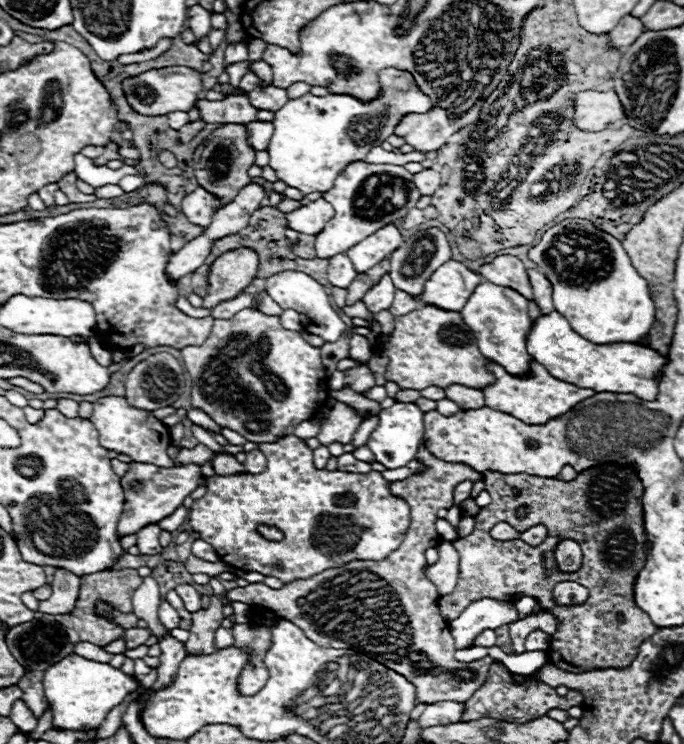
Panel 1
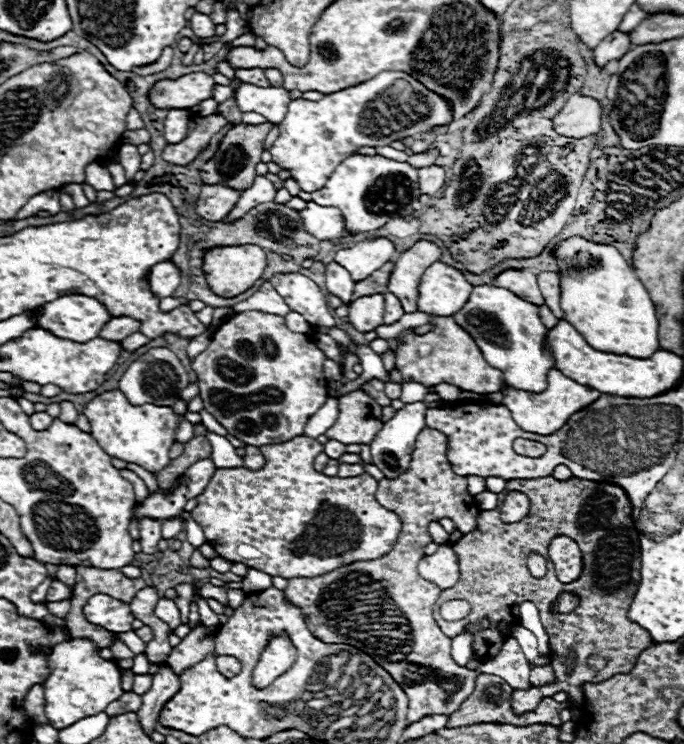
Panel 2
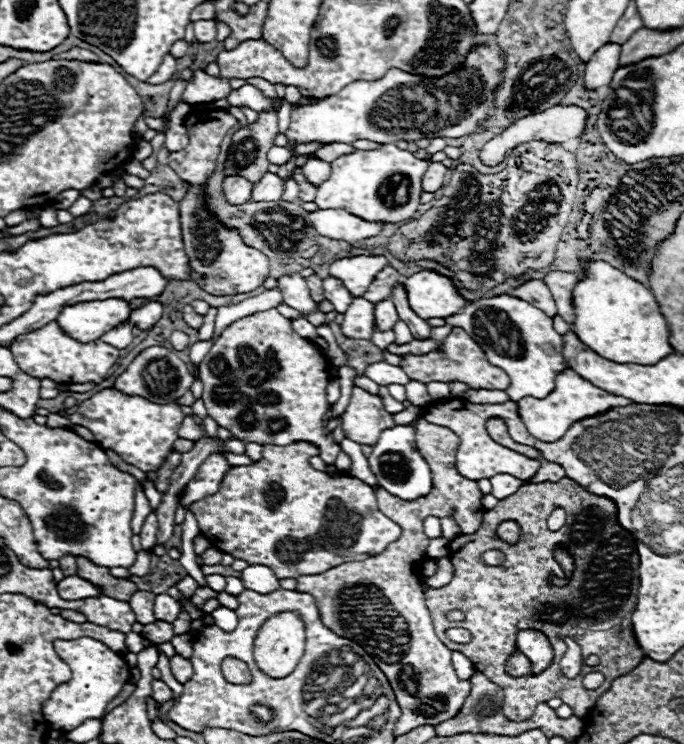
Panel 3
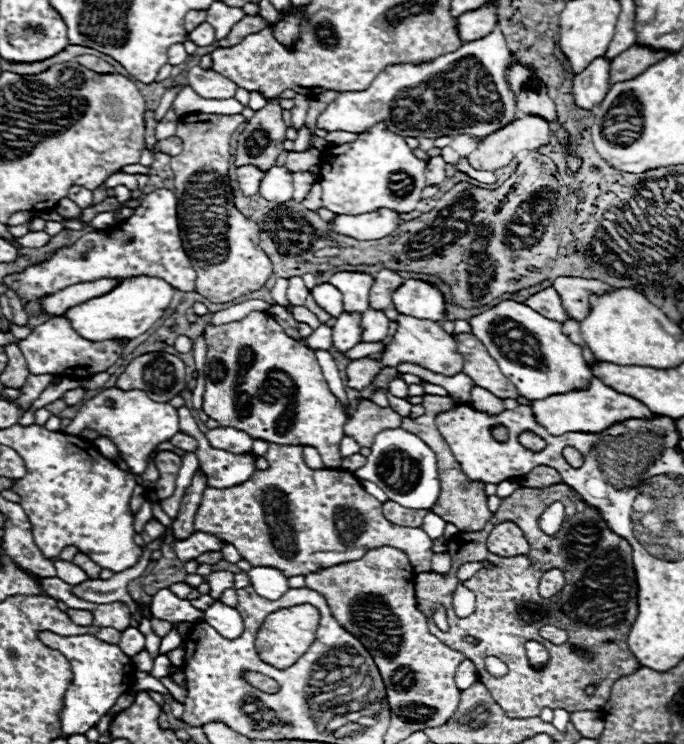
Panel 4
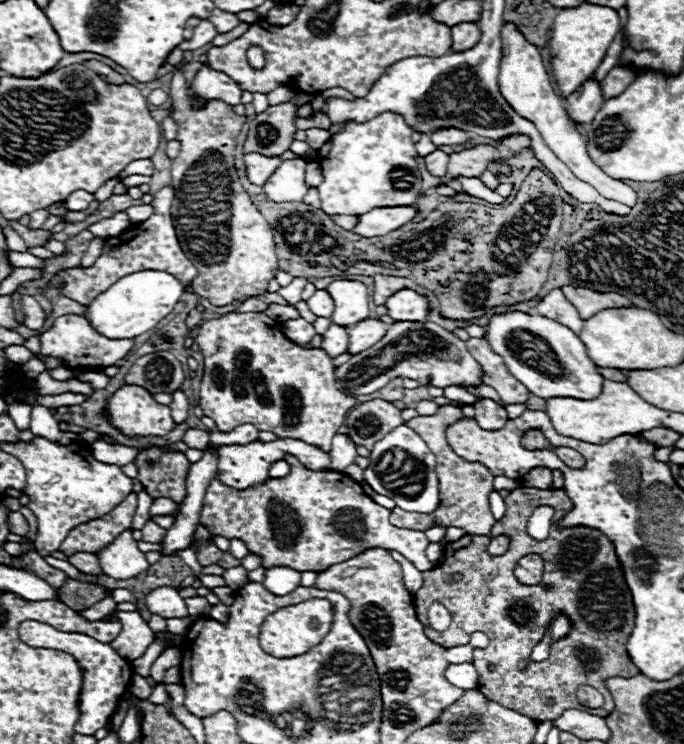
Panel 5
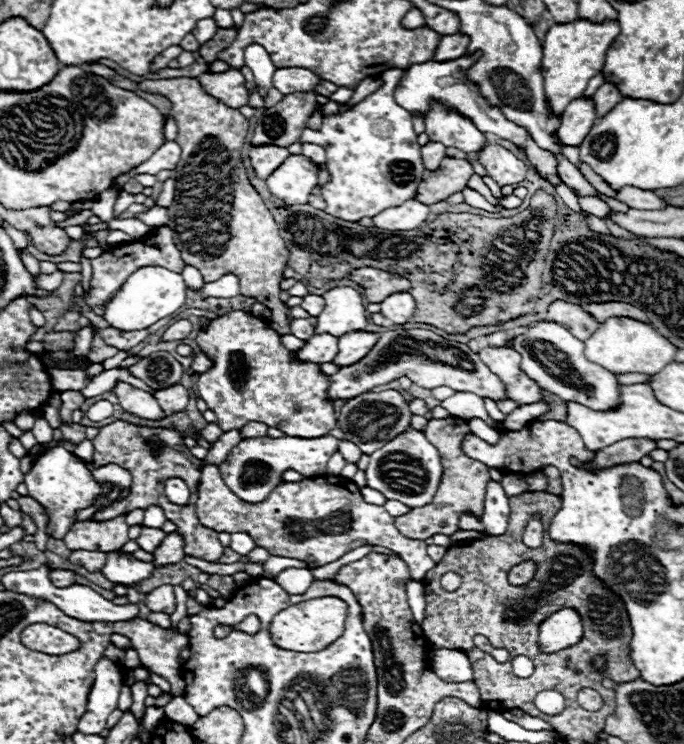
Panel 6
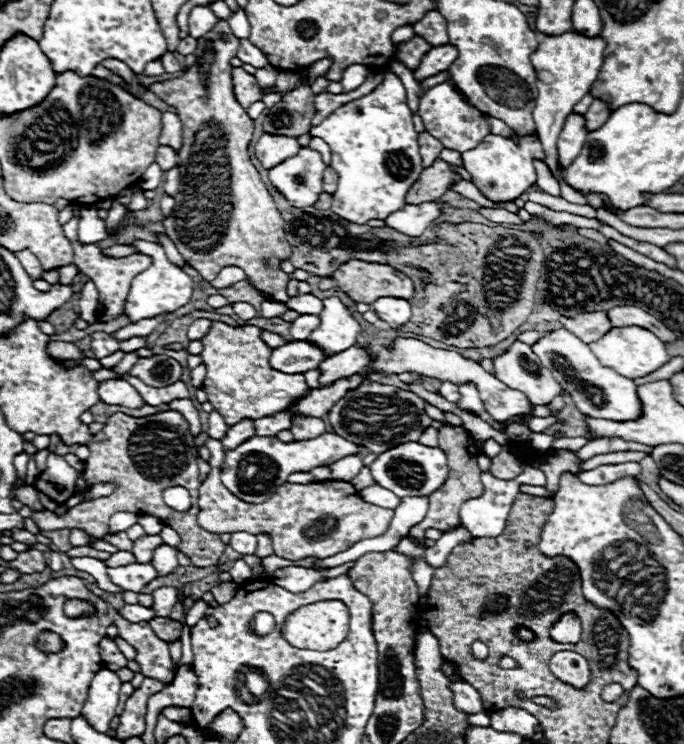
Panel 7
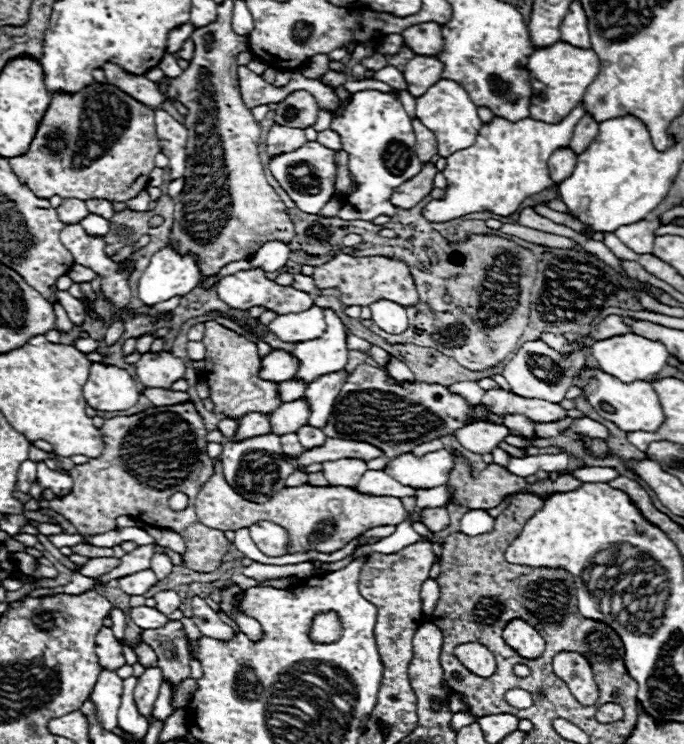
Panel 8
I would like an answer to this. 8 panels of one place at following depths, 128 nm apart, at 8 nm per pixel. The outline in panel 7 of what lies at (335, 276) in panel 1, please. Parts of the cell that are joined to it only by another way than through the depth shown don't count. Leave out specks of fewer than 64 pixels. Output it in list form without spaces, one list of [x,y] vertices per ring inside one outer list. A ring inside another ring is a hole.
[[[298,294],[288,298],[288,302],[284,302],[290,310],[294,312],[322,312],[322,300],[312,296],[312,294]]]

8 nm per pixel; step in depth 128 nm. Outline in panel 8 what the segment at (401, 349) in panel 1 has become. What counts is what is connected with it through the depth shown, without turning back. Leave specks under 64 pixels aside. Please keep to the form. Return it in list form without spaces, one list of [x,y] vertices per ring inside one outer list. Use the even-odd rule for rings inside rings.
[[[542,340],[534,342],[524,342],[520,350],[514,354],[514,358],[502,368],[502,376],[508,380],[510,388],[524,398],[534,398],[534,400],[548,400],[548,402],[562,402],[568,388],[572,386],[574,376],[584,368],[586,358],[590,356],[590,346],[580,348],[580,350],[570,350],[566,356],[550,348]]]

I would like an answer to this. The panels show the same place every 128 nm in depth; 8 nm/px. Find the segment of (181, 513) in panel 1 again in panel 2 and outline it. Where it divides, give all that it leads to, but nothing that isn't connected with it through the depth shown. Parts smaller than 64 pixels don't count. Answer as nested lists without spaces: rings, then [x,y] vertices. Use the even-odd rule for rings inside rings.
[[[182,516],[172,518],[172,520],[164,520],[162,522],[162,538],[174,538],[182,530],[182,524],[184,524]]]

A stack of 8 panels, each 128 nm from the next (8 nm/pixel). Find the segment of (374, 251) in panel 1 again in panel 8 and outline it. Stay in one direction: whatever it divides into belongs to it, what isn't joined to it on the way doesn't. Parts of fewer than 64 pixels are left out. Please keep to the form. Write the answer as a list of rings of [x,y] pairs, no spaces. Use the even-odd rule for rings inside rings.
[[[324,310],[324,316],[326,316],[324,336],[308,340],[304,344],[296,344],[292,352],[294,358],[298,360],[298,372],[294,380],[300,378],[306,384],[312,384],[324,374],[342,370],[348,360],[344,324],[332,310]]]

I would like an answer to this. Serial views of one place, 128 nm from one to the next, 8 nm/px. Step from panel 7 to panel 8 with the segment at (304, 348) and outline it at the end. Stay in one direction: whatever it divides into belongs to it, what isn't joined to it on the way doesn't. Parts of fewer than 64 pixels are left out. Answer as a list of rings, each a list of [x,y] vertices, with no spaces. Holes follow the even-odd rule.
[[[272,350],[262,358],[260,364],[260,378],[268,382],[284,382],[290,380],[298,370],[298,362],[294,360],[292,354],[282,352],[282,350]]]

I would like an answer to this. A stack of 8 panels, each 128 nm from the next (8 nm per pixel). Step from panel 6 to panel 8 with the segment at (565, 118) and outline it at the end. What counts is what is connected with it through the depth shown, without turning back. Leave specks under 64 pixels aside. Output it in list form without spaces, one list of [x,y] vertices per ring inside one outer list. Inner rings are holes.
[[[560,148],[560,152],[552,154],[552,160],[548,160],[548,172],[550,178],[560,184],[562,180],[566,180],[576,164],[576,156],[570,152],[570,148]]]

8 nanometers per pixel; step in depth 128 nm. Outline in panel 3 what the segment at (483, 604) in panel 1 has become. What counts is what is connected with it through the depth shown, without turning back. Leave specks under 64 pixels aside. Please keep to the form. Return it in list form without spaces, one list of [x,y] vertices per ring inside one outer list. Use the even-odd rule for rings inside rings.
[[[454,652],[454,654],[452,654],[452,660],[454,660],[454,668],[456,668],[458,678],[470,680],[470,676],[476,672],[476,668],[472,666],[472,662],[470,662],[462,652]]]

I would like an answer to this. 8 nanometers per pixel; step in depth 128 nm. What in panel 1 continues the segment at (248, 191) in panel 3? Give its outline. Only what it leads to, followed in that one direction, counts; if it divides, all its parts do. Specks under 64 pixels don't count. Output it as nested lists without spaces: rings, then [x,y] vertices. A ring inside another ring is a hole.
[[[200,186],[182,200],[182,214],[192,224],[198,224],[198,226],[204,226],[204,228],[212,222],[214,214],[220,208],[222,208],[220,200],[216,196],[212,196],[208,190],[200,188]]]

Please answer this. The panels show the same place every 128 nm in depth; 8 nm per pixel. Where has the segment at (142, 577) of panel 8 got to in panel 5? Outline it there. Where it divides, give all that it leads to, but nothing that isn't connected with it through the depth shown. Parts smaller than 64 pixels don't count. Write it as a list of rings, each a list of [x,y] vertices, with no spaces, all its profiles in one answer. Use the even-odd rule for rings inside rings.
[[[130,530],[122,532],[110,546],[100,550],[98,558],[100,558],[102,572],[116,580],[134,578],[150,568],[150,564],[144,558],[144,552],[138,550]]]

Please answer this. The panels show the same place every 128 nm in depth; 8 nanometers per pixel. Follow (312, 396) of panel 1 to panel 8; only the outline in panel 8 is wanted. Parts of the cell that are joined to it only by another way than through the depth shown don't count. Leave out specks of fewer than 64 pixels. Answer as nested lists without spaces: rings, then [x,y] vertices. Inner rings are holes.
[[[208,320],[204,324],[206,324],[206,334],[202,340],[206,346],[204,376],[210,386],[214,412],[222,412],[230,418],[240,418],[248,412],[272,412],[274,408],[278,408],[280,406],[280,400],[276,398],[278,384],[268,384],[266,380],[258,378],[260,356],[256,344],[224,328],[216,320]],[[302,426],[298,432],[298,438],[300,438],[300,444],[306,448],[306,450],[312,450],[312,448],[320,448],[326,440],[324,432],[320,428],[312,428],[312,426]]]

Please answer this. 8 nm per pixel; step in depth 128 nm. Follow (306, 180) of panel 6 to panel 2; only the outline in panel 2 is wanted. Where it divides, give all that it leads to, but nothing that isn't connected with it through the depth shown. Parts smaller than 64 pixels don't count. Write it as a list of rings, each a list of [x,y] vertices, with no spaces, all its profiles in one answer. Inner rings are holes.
[[[256,176],[252,188],[244,190],[238,204],[230,210],[228,220],[234,220],[236,216],[242,216],[244,212],[248,212],[248,208],[254,208],[256,204],[264,204],[264,202],[272,202],[276,196],[276,188],[274,184],[266,178],[266,176]]]

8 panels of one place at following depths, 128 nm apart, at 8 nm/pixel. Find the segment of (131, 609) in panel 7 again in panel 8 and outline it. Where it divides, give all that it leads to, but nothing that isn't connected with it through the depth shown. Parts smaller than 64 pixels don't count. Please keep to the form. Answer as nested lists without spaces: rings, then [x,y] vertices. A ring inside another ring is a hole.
[[[138,606],[130,610],[130,618],[144,630],[148,628],[162,628],[164,624],[168,624],[168,616],[158,612],[156,608],[148,608],[148,606]]]

